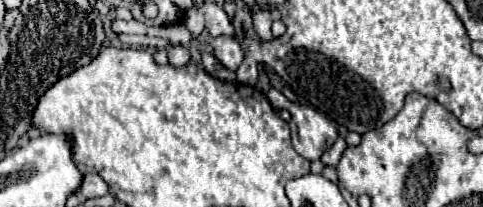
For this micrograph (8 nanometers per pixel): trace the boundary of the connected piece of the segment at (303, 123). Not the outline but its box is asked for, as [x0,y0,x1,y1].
[267,88,337,160]

